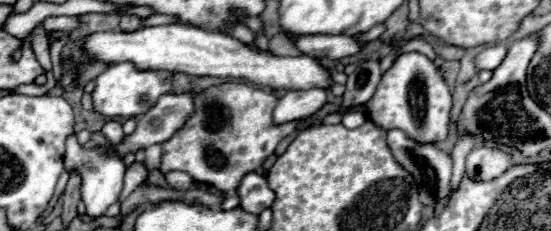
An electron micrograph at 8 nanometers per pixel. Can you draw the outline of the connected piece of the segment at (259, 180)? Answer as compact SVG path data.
M256 172L246 174L236 192L240 196L240 208L246 212L256 212L256 214L270 208L276 196L268 186L266 176L256 174Z

